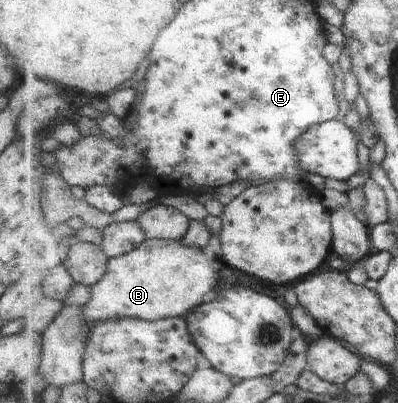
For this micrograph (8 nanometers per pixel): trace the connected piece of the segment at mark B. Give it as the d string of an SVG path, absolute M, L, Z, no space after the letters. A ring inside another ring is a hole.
M147 239L130 253L109 258L106 275L96 285L90 287L90 299L83 307L90 327L100 320L107 319L142 318L154 321L186 316L216 294L214 285L218 283L220 273L212 267L214 260L219 259L208 257L201 247L190 247L182 240L161 239Z

